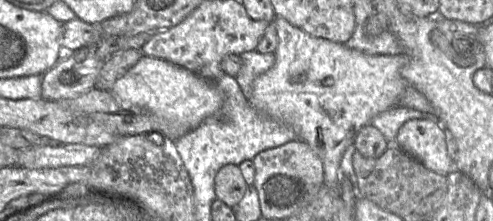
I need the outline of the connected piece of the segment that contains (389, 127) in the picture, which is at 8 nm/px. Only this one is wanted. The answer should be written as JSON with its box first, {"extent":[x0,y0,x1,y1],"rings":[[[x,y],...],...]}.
{"extent":[369,106,439,144],"rings":[[[396,106],[377,114],[370,120],[369,124],[379,129],[390,144],[395,144],[400,127],[411,119],[429,119],[439,122],[436,119],[436,114]]]}

